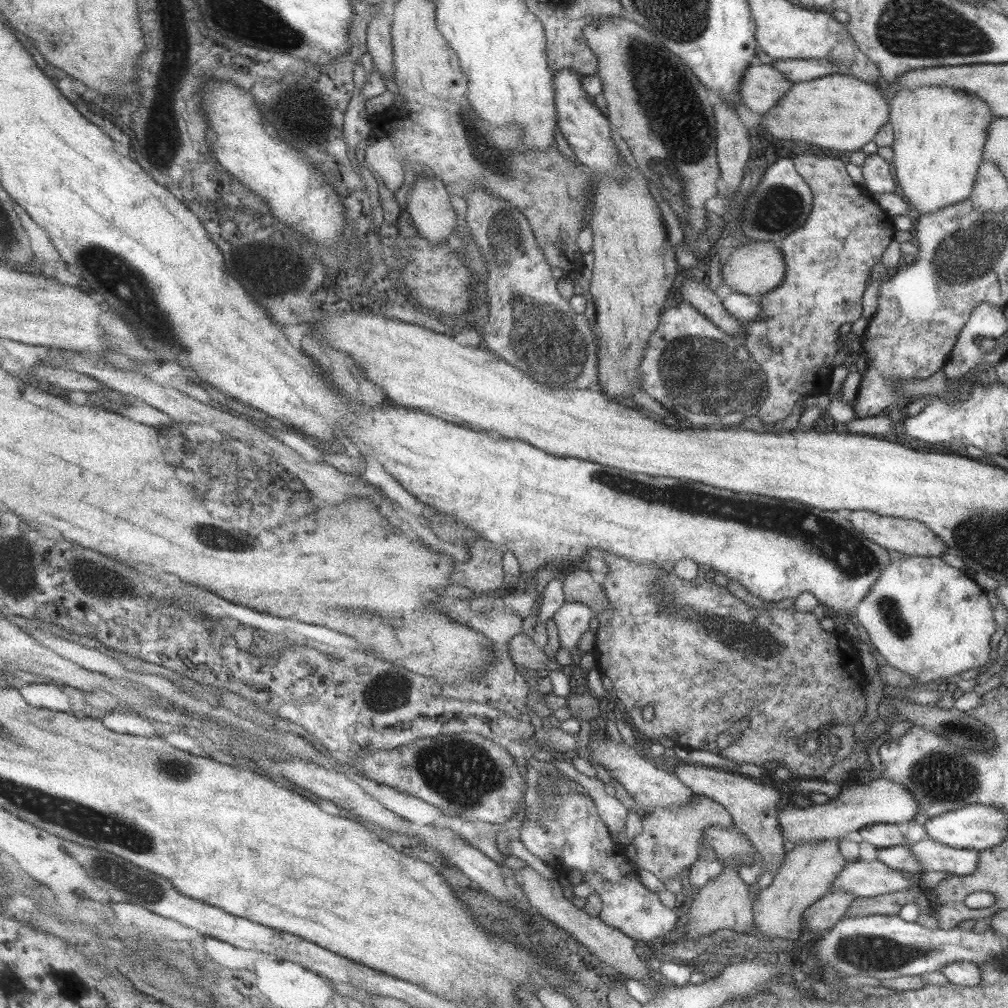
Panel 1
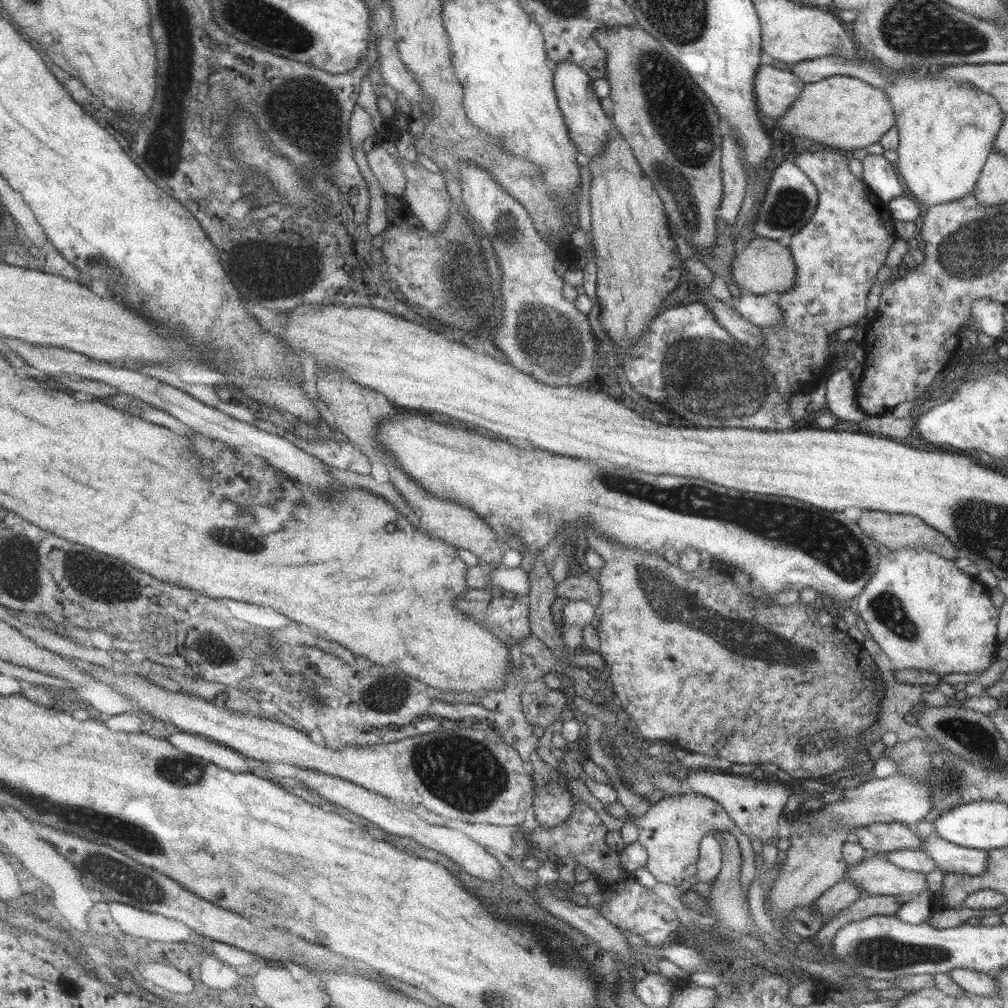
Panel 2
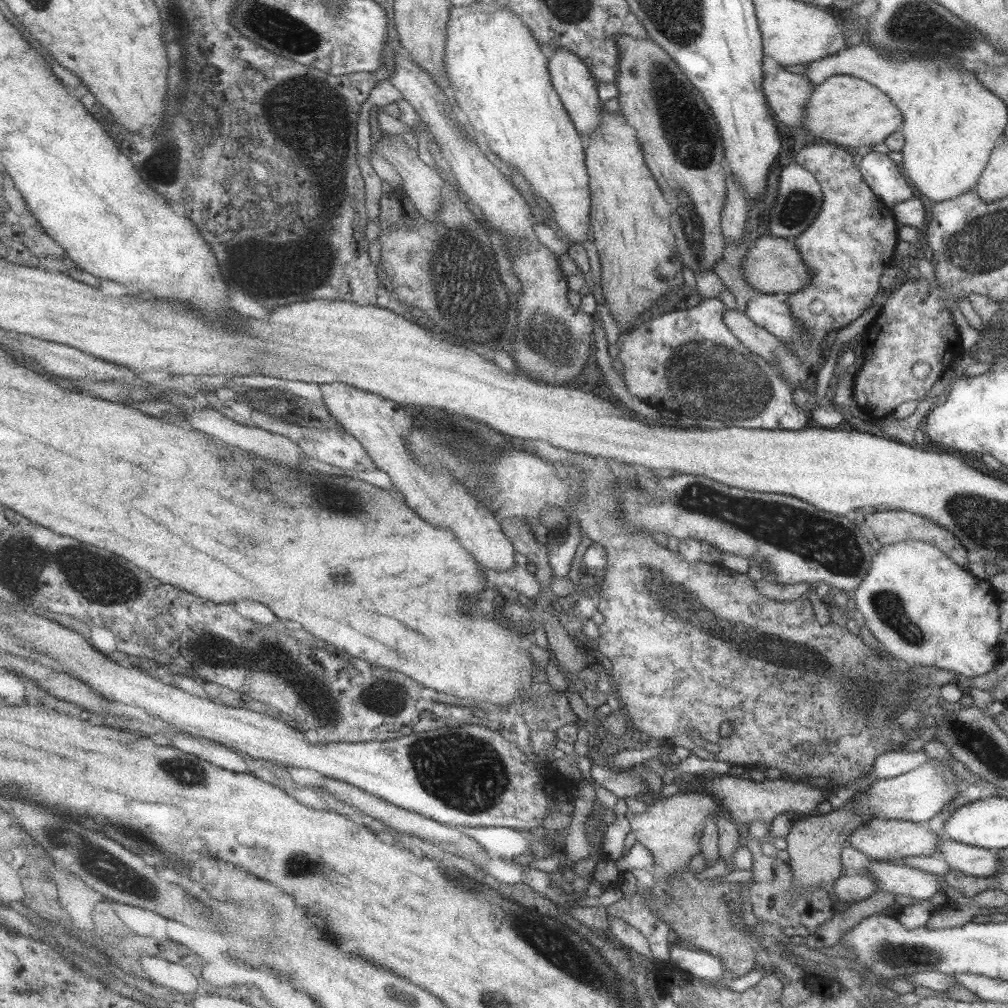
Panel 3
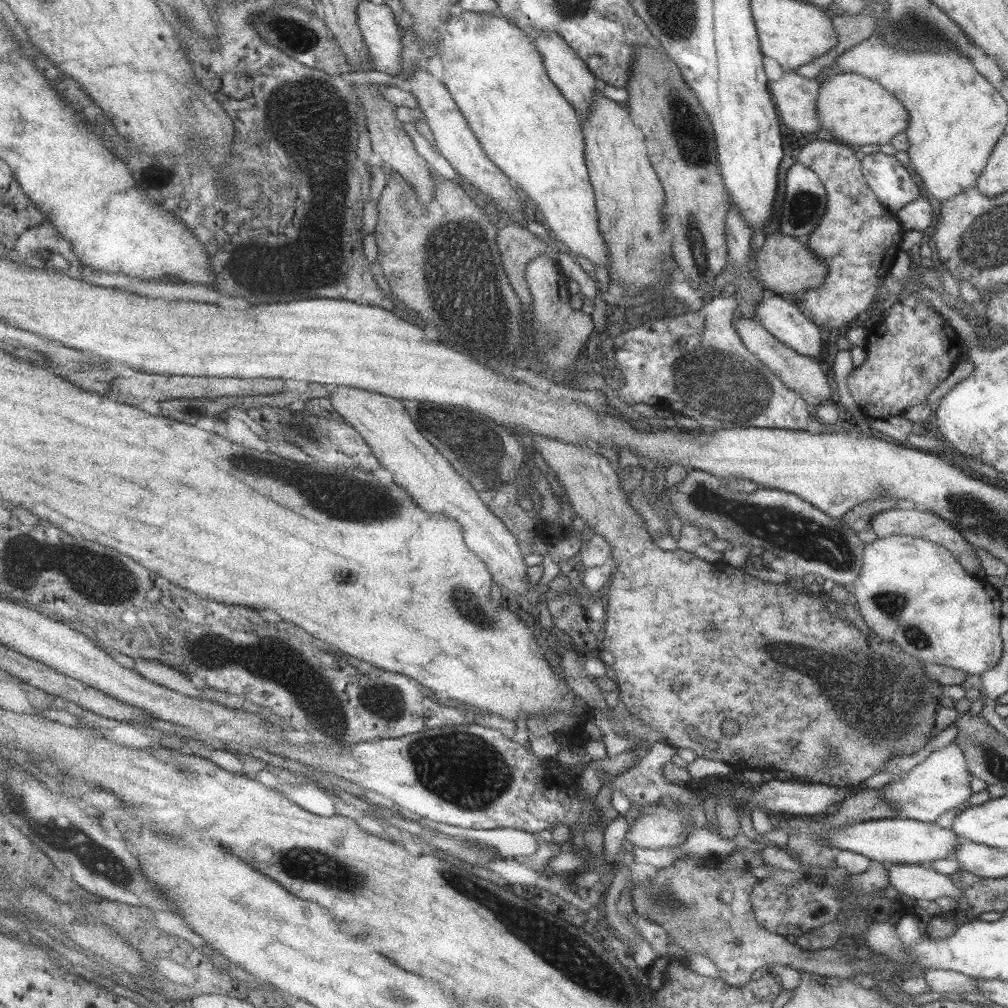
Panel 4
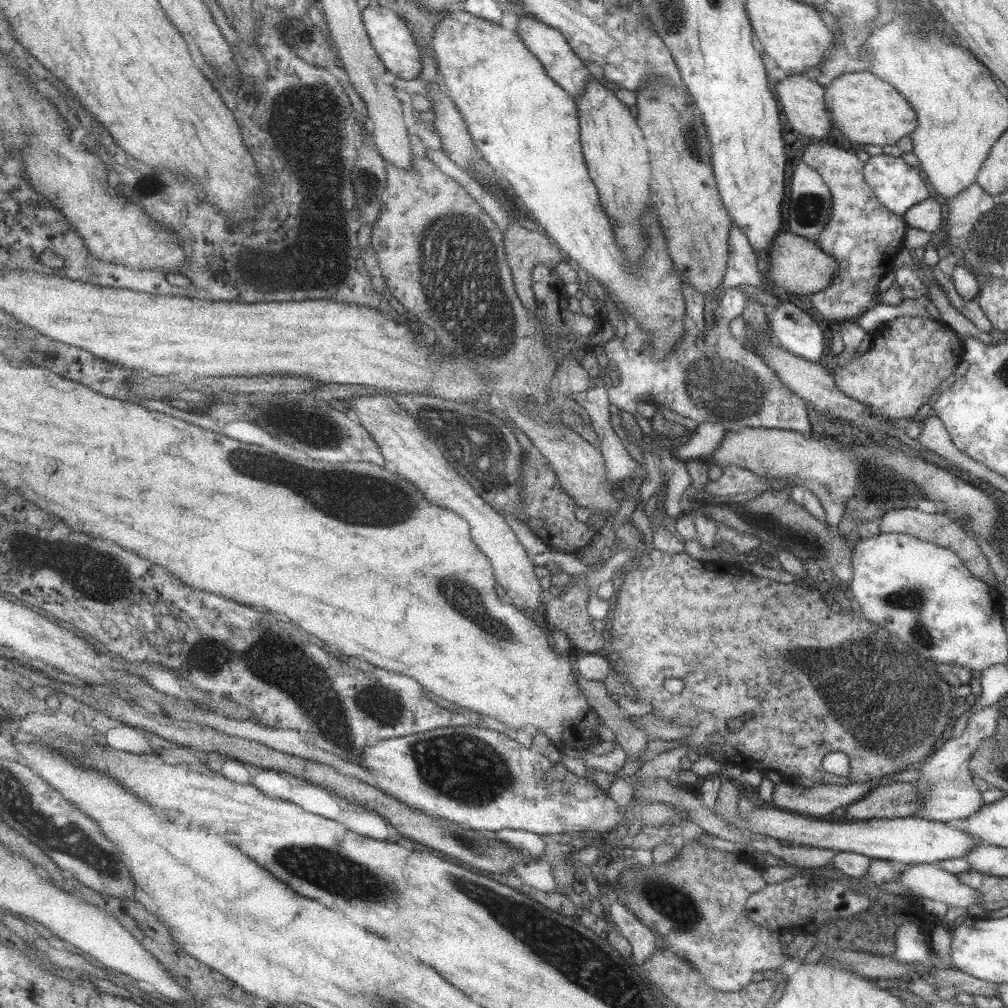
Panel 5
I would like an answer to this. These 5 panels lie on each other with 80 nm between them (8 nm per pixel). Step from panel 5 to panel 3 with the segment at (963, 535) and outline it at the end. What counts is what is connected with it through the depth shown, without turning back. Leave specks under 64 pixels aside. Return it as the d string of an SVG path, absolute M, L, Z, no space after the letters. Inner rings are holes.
M903 510L892 511L867 511L864 514L864 526L870 530L871 534L875 536L873 541L875 544L885 545L897 544L900 540L920 540L938 548L943 554L946 554L955 564L965 568L967 562L970 561L968 558L967 551L960 542L944 528L941 528L938 524L919 516L918 514L913 514L911 512L905 512Z

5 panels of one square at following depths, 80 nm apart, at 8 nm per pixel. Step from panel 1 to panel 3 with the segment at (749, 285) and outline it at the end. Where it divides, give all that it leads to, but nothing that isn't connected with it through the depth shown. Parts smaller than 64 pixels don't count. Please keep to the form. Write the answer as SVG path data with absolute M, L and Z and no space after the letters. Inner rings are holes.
M761 235L747 248L743 261L738 262L742 268L742 277L746 283L754 288L755 292L763 294L775 294L776 292L794 293L804 284L810 283L810 274L801 261L794 244L787 241L787 238Z

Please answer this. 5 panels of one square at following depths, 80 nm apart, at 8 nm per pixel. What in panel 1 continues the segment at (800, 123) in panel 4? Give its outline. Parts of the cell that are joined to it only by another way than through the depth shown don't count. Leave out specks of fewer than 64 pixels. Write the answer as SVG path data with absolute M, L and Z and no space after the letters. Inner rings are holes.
M757 61L745 68L741 78L742 79L738 82L738 84L740 84L738 86L738 91L736 92L738 102L758 115L767 114L769 109L777 104L777 99L781 98L793 84L793 82L787 80L785 76L773 70L771 65L762 64Z

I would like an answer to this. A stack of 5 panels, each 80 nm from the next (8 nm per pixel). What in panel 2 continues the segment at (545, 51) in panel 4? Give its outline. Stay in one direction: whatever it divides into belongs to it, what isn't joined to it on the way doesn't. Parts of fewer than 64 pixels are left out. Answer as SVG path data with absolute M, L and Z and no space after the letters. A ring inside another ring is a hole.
M560 62L553 70L552 83L556 96L557 107L561 110L567 133L577 152L596 158L607 147L607 133L612 126L612 120L607 118L600 106L600 98L590 85L589 76L578 66L570 62Z

